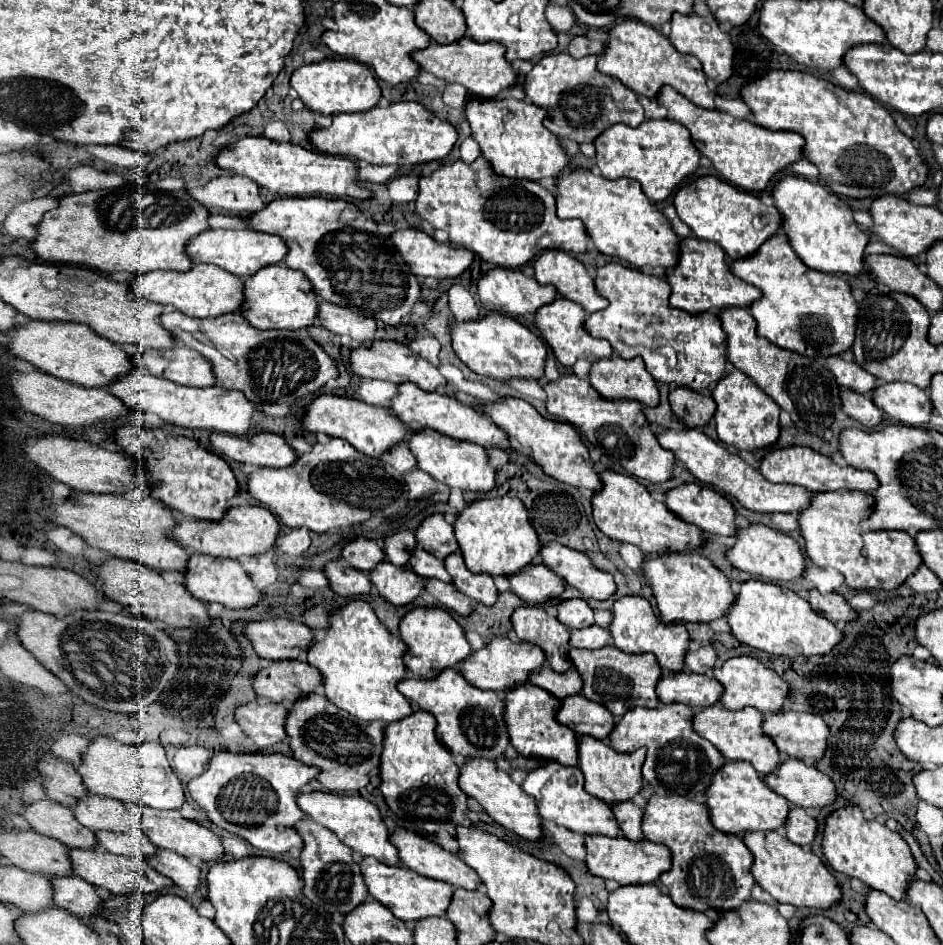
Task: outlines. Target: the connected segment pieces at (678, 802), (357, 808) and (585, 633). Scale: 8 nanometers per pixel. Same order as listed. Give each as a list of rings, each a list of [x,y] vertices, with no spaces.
[[[653,795],[643,811],[641,829],[647,841],[663,843],[673,855],[673,865],[659,877],[659,883],[669,889],[669,895],[677,905],[701,913],[721,913],[737,909],[749,899],[755,883],[749,871],[753,863],[751,851],[739,835],[723,835],[723,831],[717,831],[711,825],[703,803],[689,801],[681,795]]]
[[[311,791],[311,793],[299,793],[297,805],[315,823],[337,833],[337,837],[347,847],[351,847],[355,853],[359,853],[363,857],[375,857],[375,859],[383,861],[385,865],[401,865],[399,857],[397,857],[397,849],[389,843],[389,831],[379,815],[379,809],[373,803],[369,803],[367,799],[363,799],[361,795],[337,795],[337,793]]]
[[[591,625],[579,631],[571,631],[571,647],[581,647],[581,649],[601,649],[605,645],[611,645],[611,635],[607,629],[599,625]]]

